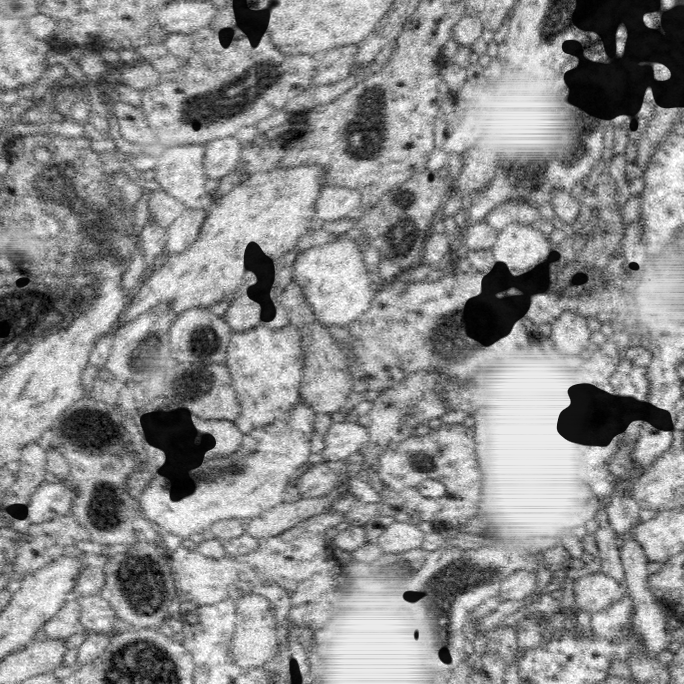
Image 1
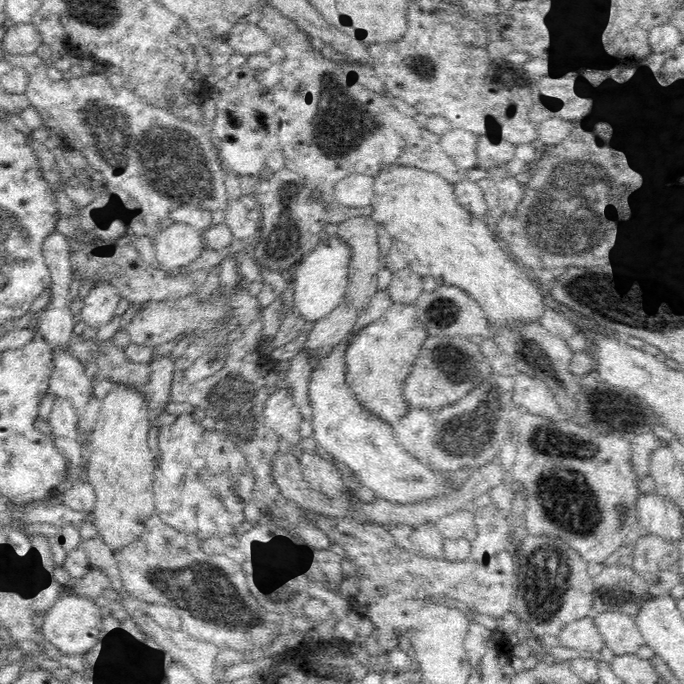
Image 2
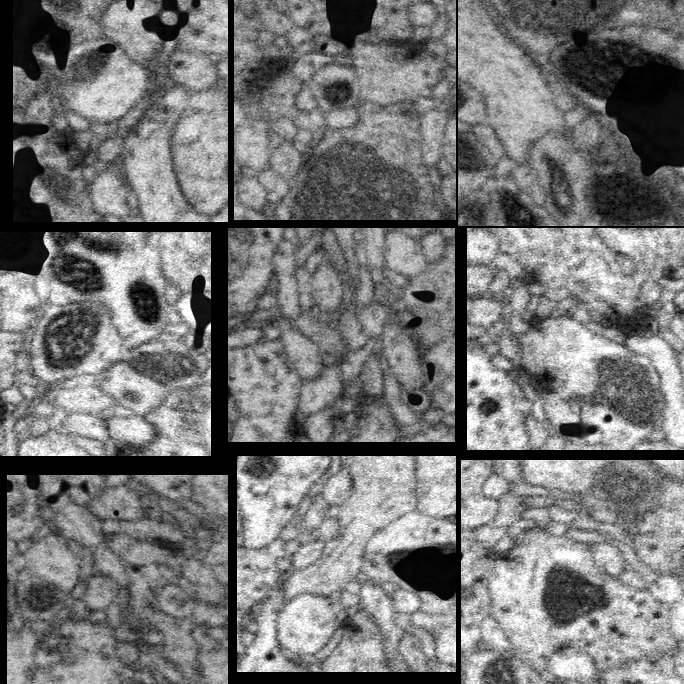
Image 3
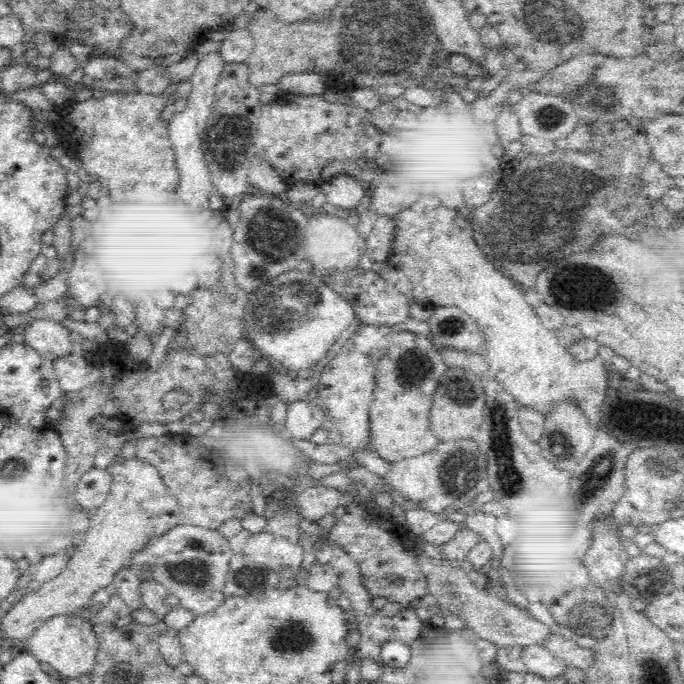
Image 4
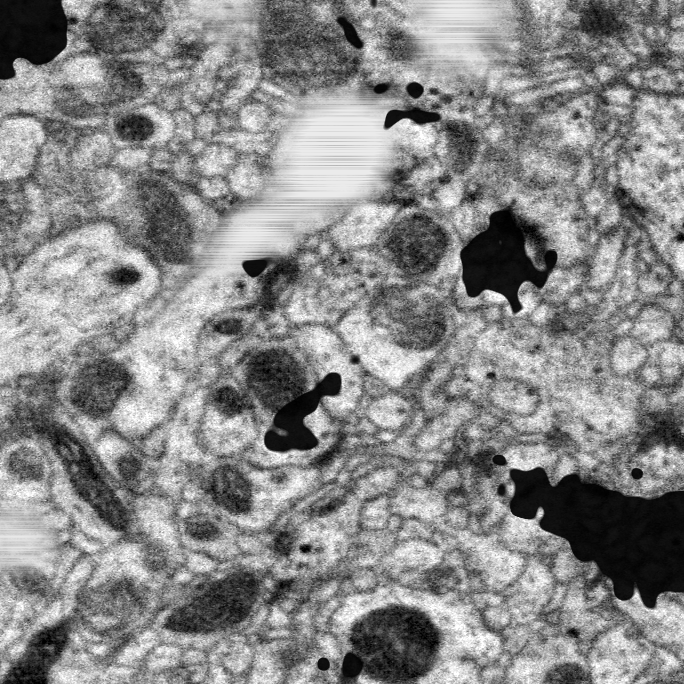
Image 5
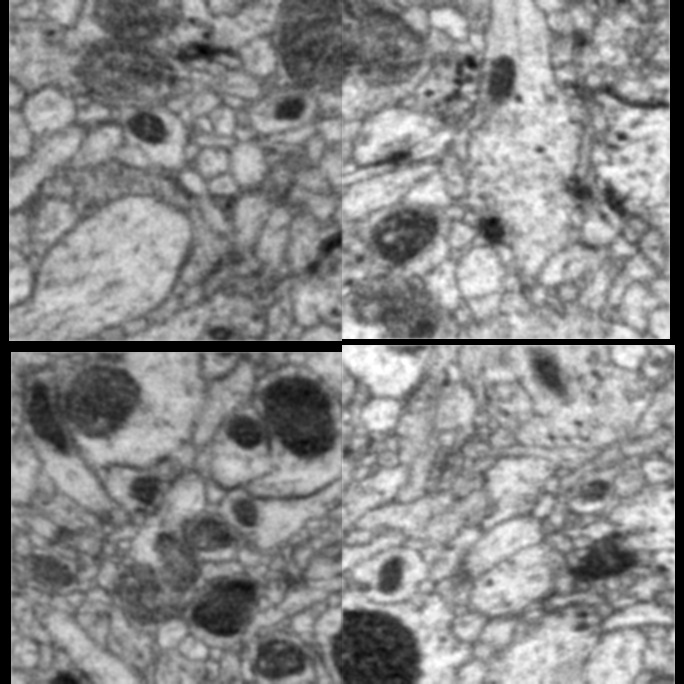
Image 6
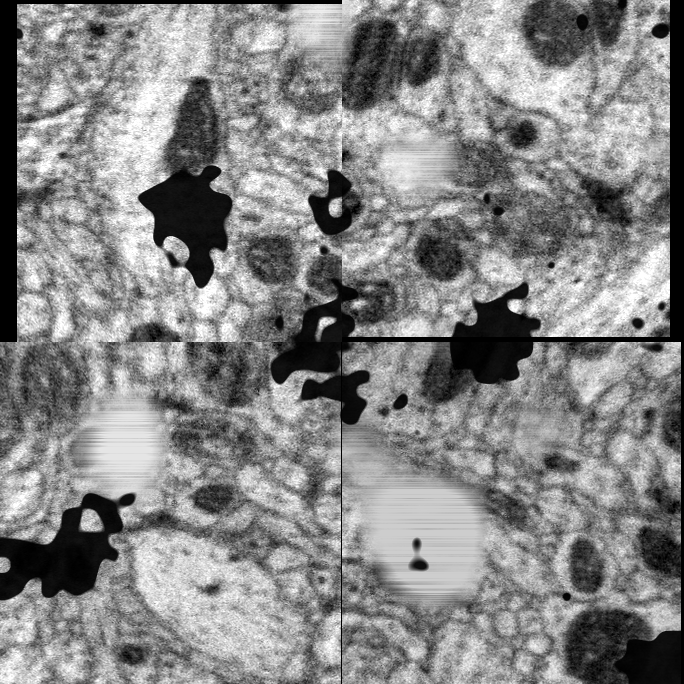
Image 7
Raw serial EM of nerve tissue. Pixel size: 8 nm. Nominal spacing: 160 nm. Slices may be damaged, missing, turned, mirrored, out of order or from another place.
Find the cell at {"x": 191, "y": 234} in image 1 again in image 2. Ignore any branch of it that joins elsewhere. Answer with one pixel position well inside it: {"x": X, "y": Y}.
{"x": 467, "y": 194}

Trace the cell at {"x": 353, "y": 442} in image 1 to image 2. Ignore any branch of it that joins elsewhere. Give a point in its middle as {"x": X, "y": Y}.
{"x": 279, "y": 417}

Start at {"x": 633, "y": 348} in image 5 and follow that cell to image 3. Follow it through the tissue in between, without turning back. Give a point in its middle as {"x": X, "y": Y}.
{"x": 314, "y": 394}

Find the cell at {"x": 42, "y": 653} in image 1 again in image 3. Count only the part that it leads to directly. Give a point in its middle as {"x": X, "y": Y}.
{"x": 134, "y": 431}

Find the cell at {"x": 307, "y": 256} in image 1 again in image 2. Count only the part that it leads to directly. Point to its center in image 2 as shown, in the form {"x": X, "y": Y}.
{"x": 320, "y": 275}

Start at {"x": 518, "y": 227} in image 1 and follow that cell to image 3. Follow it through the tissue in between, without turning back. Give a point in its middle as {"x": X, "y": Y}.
{"x": 401, "y": 254}

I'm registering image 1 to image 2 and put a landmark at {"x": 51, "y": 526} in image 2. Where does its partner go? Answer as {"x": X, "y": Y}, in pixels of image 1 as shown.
{"x": 608, "y": 517}

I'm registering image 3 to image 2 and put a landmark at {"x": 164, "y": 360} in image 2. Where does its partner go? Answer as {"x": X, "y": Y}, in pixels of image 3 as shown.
{"x": 414, "y": 363}

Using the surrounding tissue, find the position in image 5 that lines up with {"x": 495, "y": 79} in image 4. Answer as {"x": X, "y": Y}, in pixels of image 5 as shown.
{"x": 188, "y": 79}

